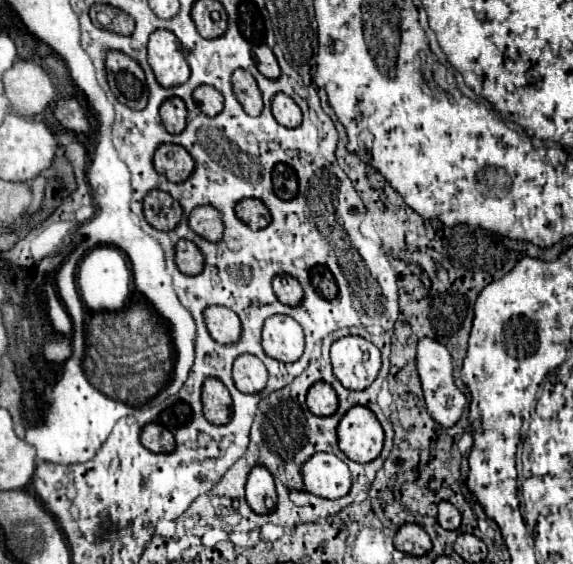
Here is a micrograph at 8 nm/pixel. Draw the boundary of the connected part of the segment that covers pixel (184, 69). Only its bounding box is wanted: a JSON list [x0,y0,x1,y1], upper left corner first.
[148,30,190,88]

